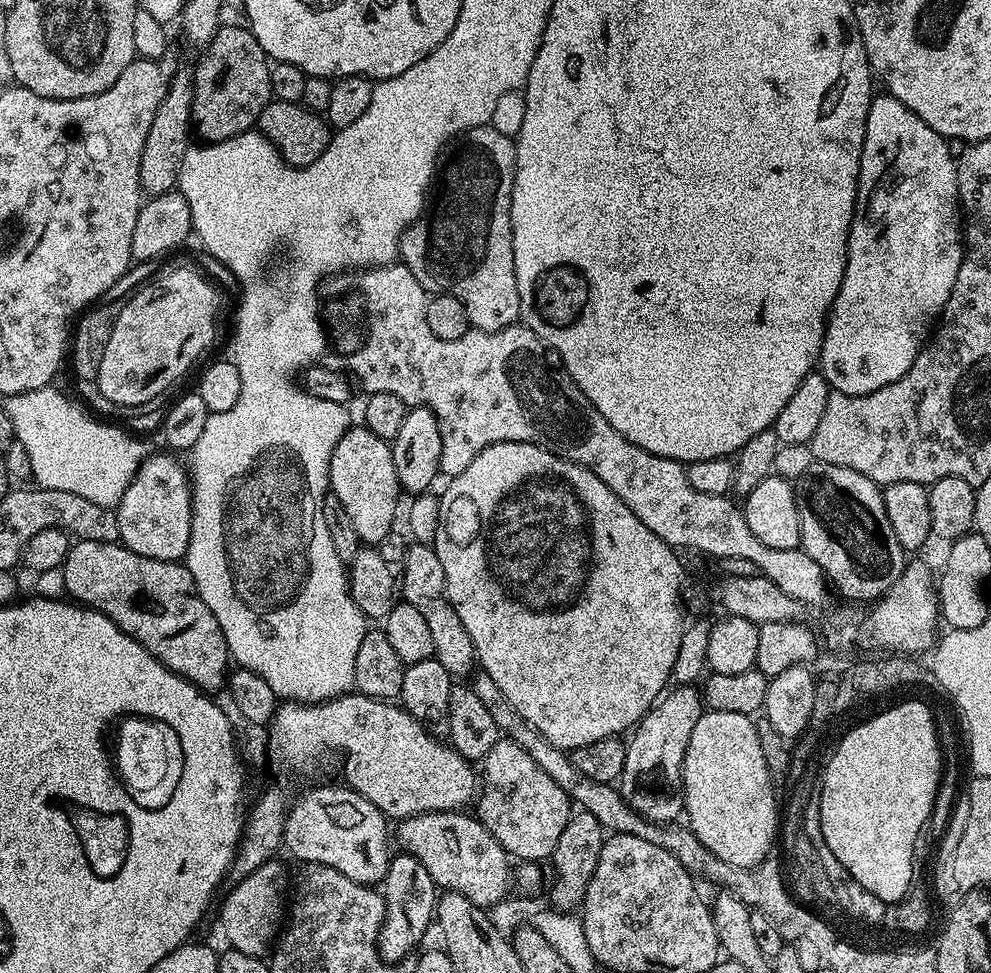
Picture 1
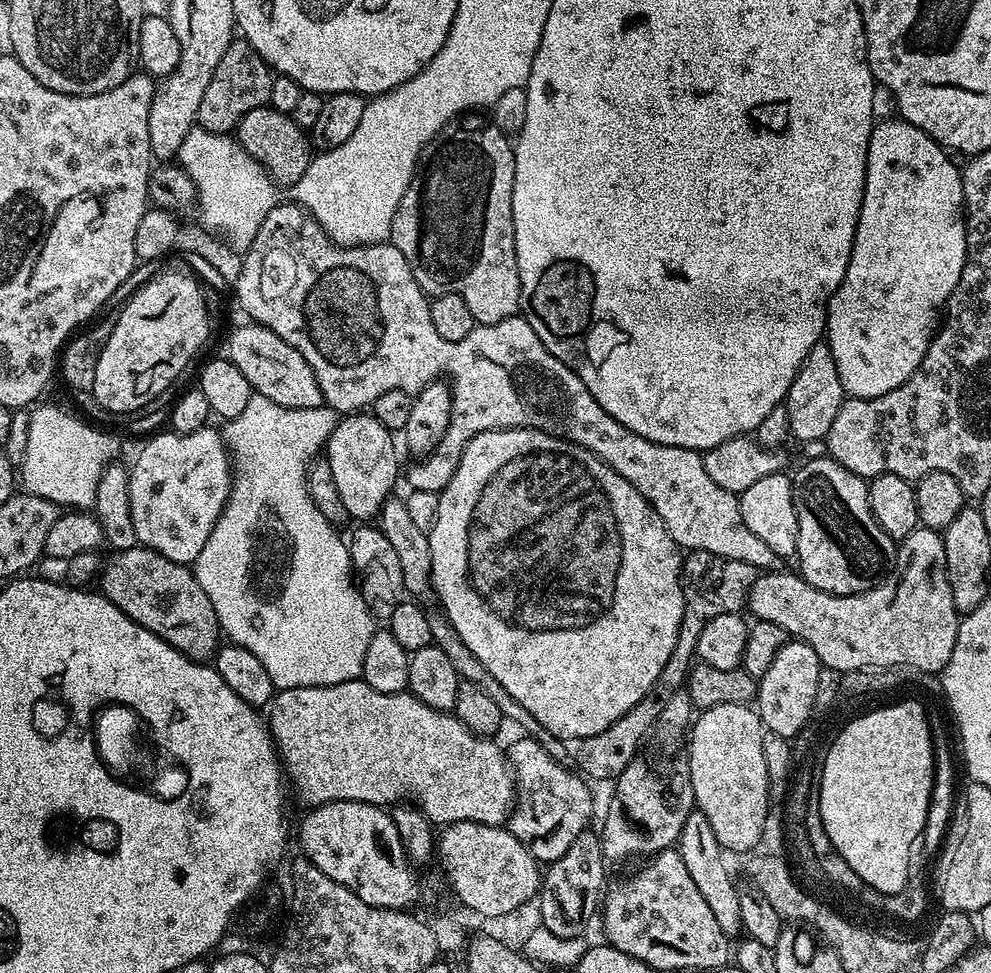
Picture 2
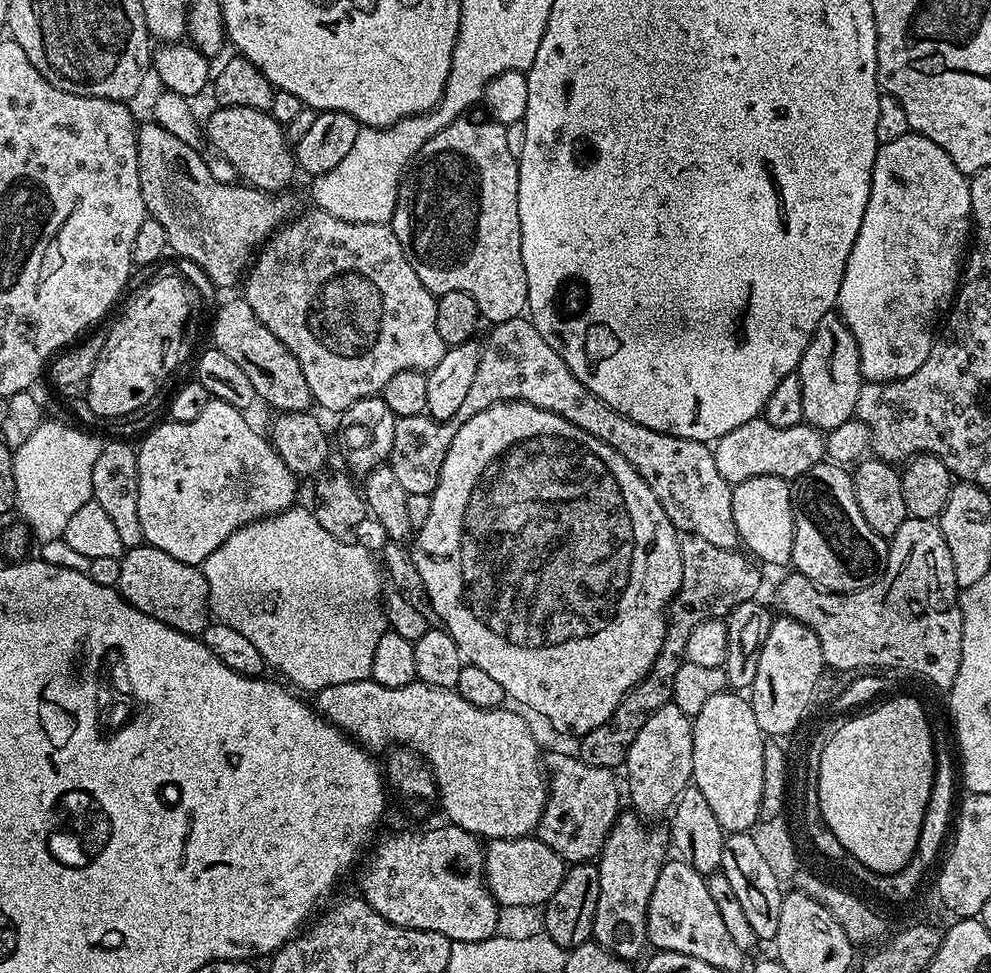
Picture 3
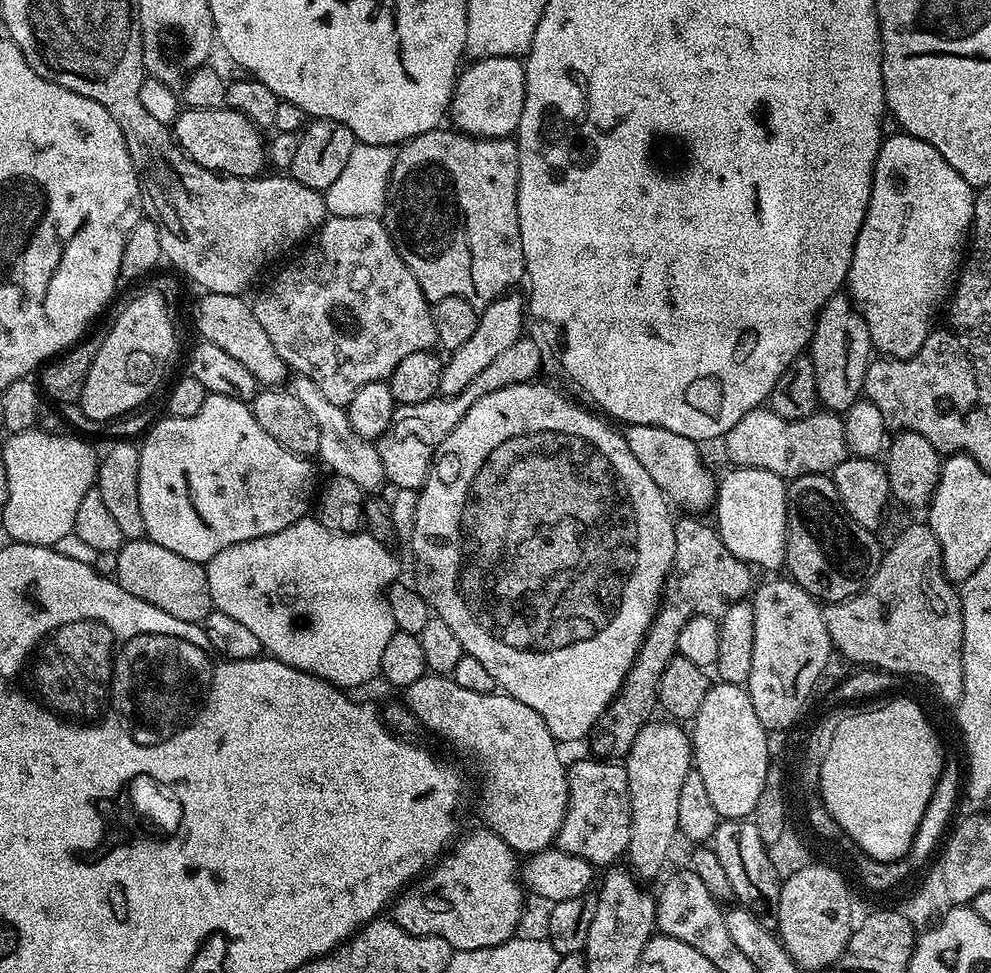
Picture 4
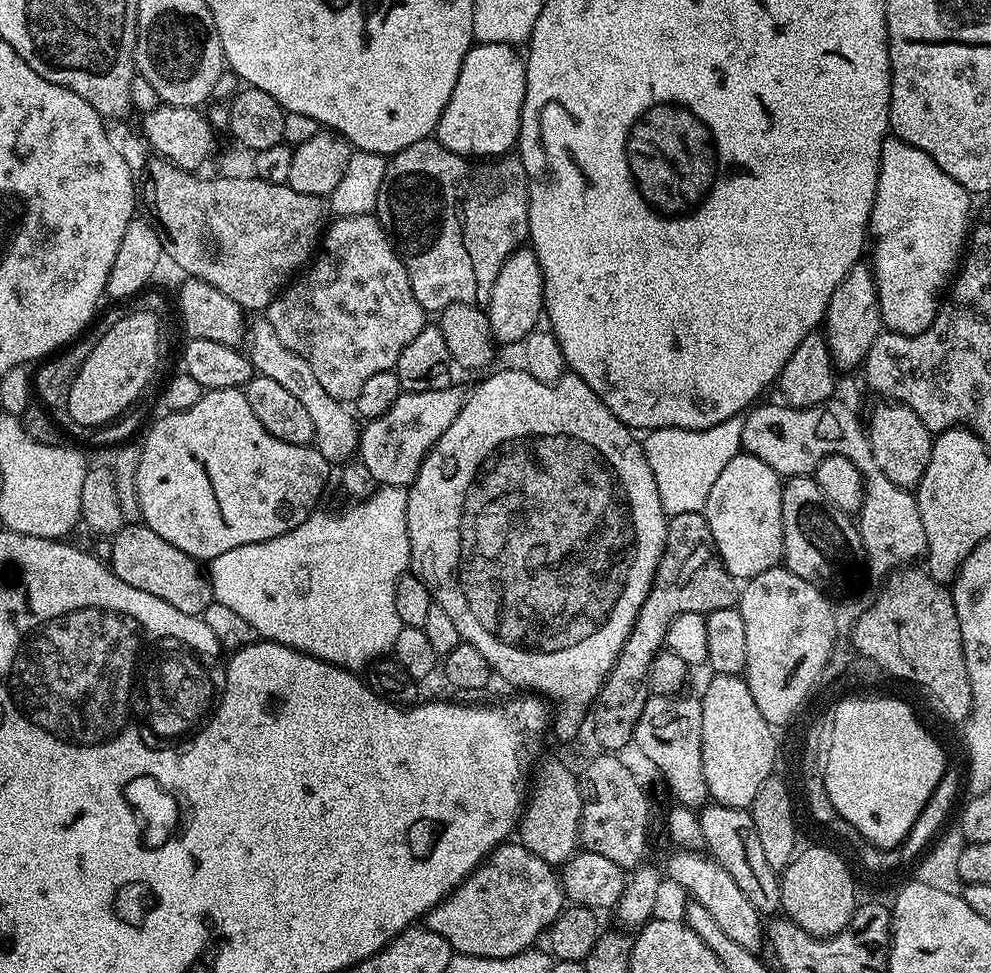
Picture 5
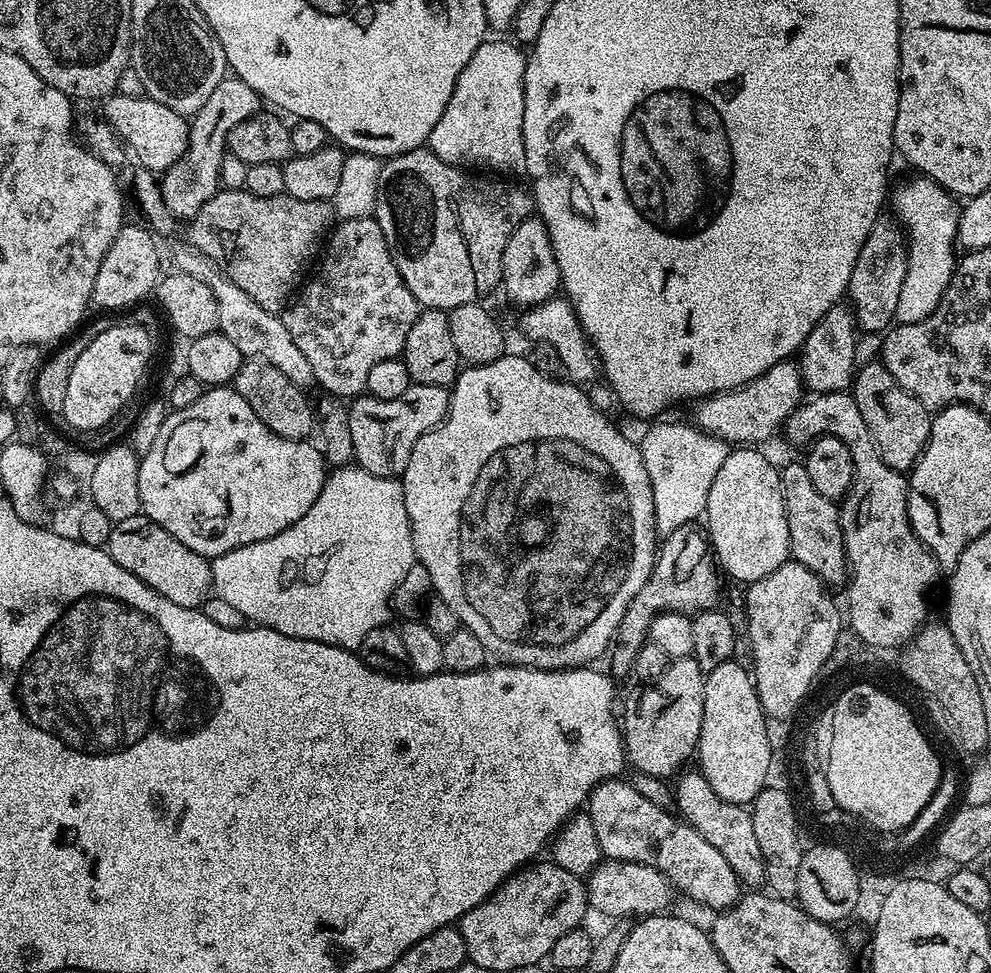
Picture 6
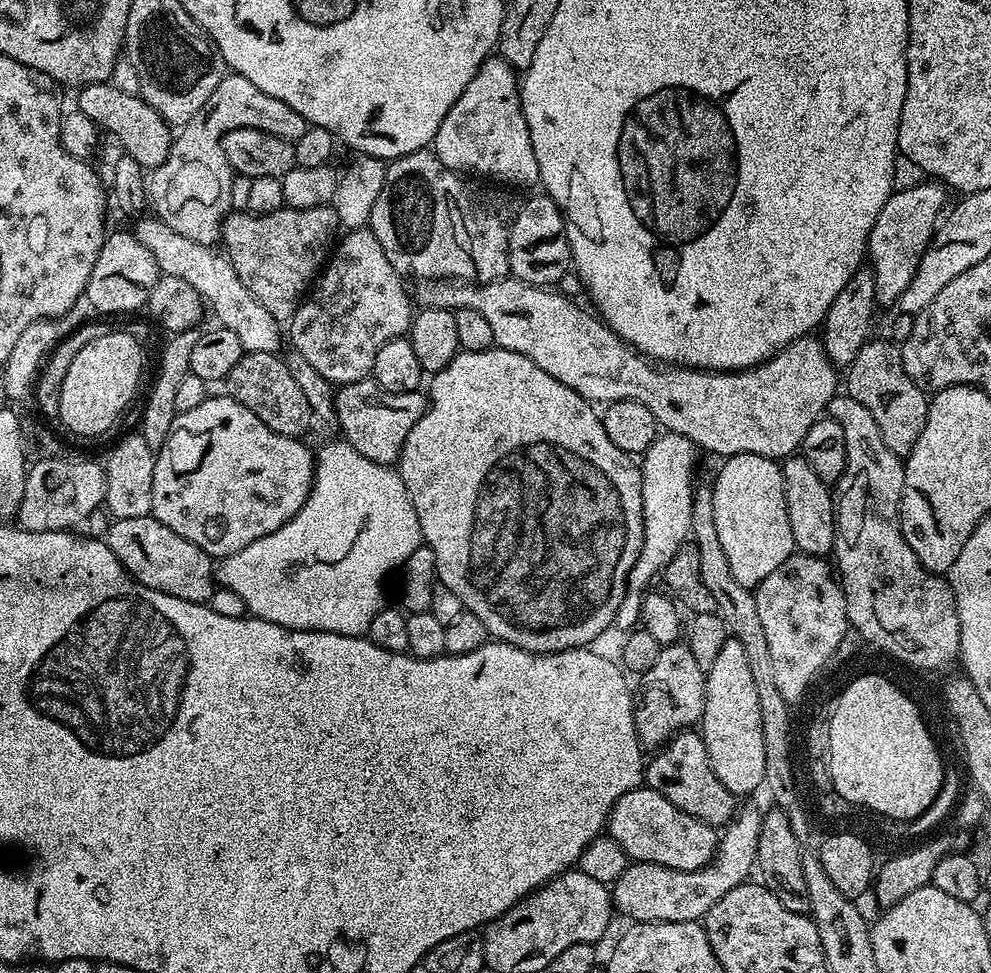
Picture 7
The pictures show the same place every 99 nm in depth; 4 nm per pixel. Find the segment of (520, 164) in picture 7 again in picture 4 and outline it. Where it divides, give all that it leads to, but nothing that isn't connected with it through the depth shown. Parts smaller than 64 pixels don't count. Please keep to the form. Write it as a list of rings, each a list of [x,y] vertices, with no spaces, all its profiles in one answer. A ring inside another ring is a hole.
[[[495,56],[472,60],[469,65],[459,73],[456,81],[450,120],[466,136],[485,136],[488,140],[511,137],[520,124],[524,109],[523,63],[514,56]]]

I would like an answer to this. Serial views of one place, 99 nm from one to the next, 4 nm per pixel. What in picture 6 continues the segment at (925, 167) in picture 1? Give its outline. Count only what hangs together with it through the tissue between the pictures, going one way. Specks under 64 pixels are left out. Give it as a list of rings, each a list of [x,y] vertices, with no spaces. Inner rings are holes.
[[[919,174],[913,177],[913,180],[902,181],[897,188],[895,185],[890,192],[891,211],[908,241],[908,269],[896,311],[896,320],[901,324],[917,324],[934,314],[958,263],[956,231],[960,208],[957,201],[938,182]]]

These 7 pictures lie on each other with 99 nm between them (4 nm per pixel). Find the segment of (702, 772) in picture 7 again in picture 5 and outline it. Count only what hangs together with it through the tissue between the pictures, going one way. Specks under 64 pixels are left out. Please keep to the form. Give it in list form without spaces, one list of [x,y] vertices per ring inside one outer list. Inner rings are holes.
[[[709,802],[699,809],[698,819],[702,826],[702,838],[707,855],[716,860],[738,882],[742,894],[754,902],[761,914],[779,913],[780,881],[777,869],[766,862],[766,854],[762,850],[762,842],[758,838],[758,829],[754,827],[754,818],[747,808],[731,808],[725,804]]]

